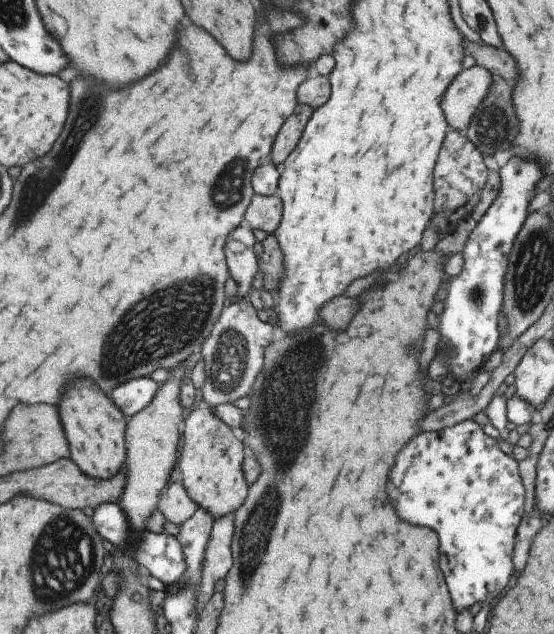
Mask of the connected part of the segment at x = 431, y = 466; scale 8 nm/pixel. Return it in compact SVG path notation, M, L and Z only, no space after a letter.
M474 417L436 433L414 437L404 451L398 453L394 471L388 479L388 493L396 513L414 525L430 527L440 539L440 567L446 573L446 585L459 611L480 601L496 597L514 573L512 549L515 533L523 517L524 486L518 462L504 453L498 439L488 436Z

